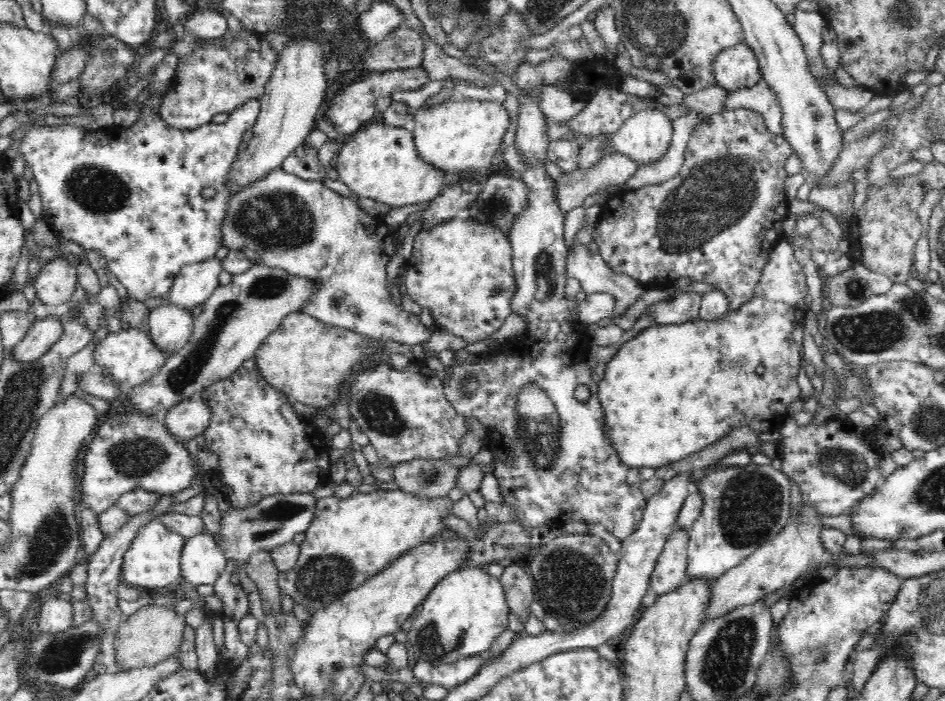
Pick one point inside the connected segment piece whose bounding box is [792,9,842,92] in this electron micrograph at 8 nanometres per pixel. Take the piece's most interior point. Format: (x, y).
(809, 25)

